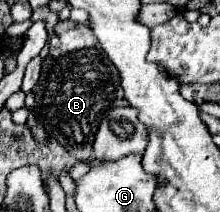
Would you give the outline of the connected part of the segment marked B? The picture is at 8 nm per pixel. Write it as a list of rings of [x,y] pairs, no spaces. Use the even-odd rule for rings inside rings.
[[[60,21],[50,39],[50,55],[42,61],[40,81],[32,89],[36,121],[48,135],[54,135],[66,151],[82,161],[92,155],[92,141],[104,113],[112,107],[126,105],[118,71],[102,49],[94,49],[96,43],[94,33],[86,25]]]

